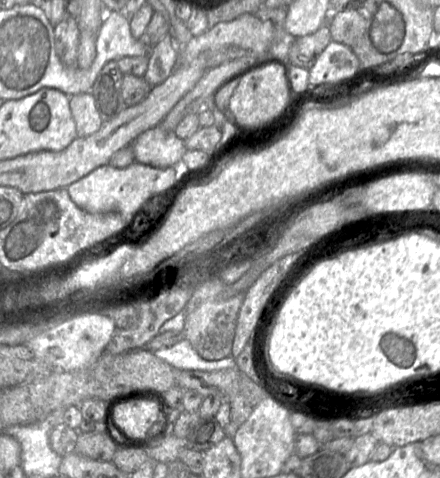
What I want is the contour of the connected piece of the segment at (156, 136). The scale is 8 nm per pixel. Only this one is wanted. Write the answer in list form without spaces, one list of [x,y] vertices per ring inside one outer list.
[[[157,125],[138,135],[131,143],[134,160],[138,163],[166,168],[178,164],[187,148],[184,141]]]

